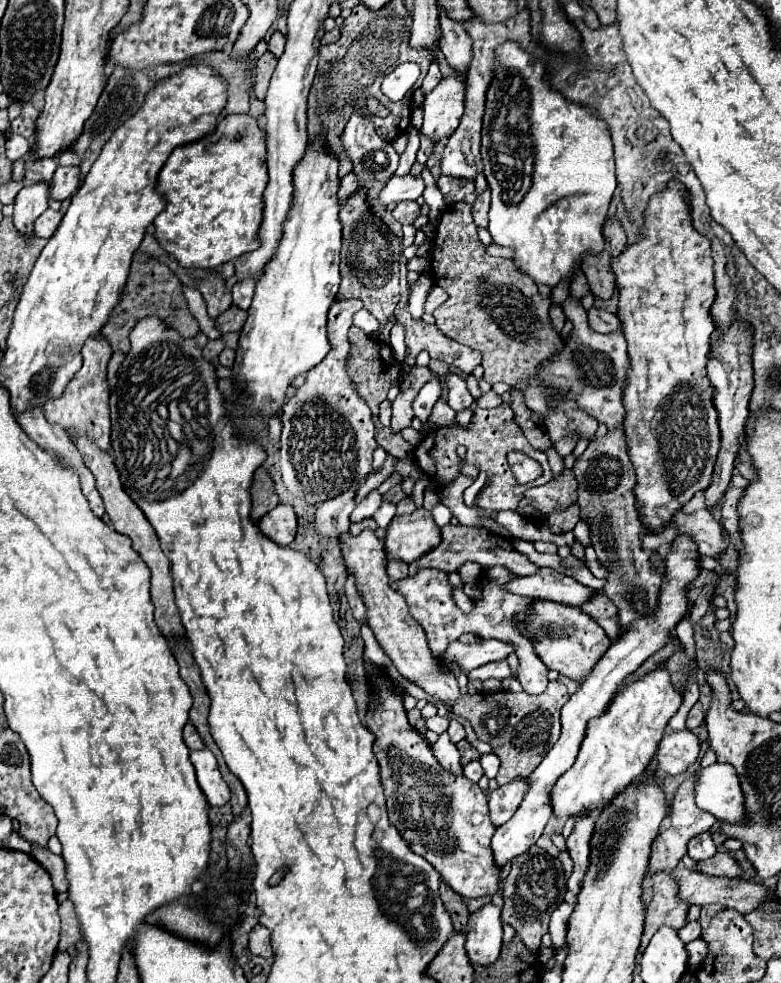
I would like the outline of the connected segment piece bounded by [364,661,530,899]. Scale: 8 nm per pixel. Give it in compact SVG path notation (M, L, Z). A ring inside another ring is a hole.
M370 661L364 665L368 679L374 685L374 701L366 713L366 727L376 735L374 753L380 763L380 777L386 791L390 821L398 827L412 851L426 857L436 867L440 877L464 899L494 895L500 889L500 869L492 859L490 839L496 827L504 825L516 813L530 789L530 779L516 777L514 781L500 785L486 799L478 783L442 771L432 745L410 725L402 697L394 693L388 675L384 675L384 671Z

